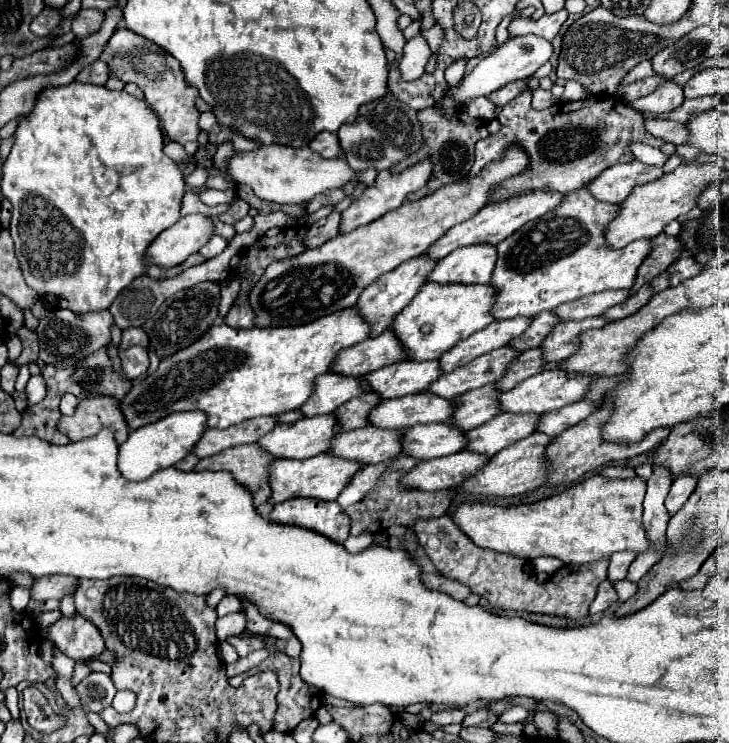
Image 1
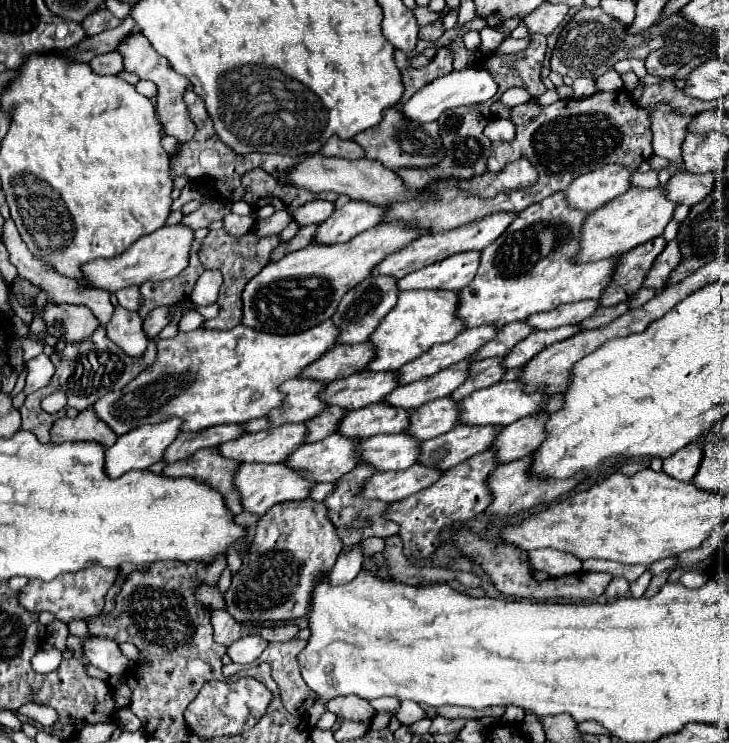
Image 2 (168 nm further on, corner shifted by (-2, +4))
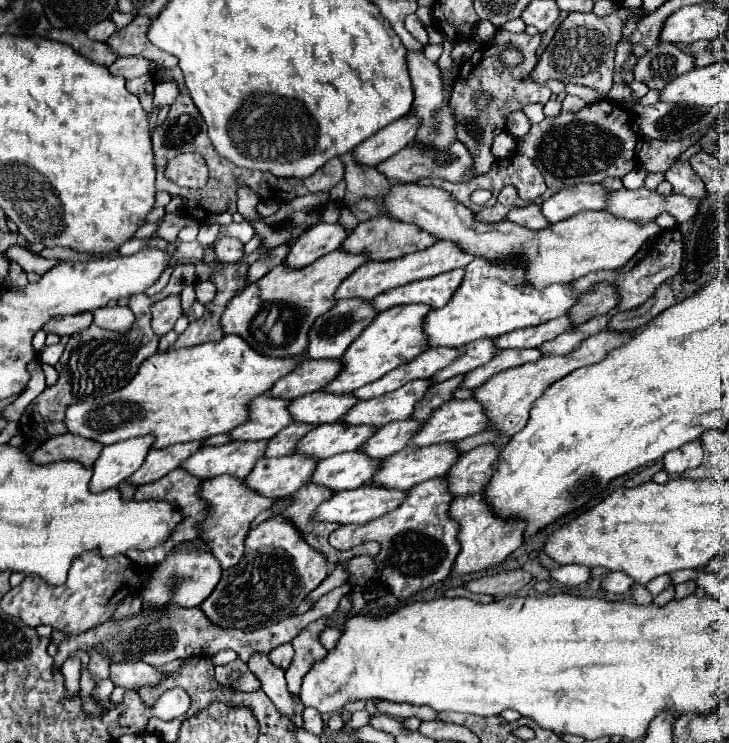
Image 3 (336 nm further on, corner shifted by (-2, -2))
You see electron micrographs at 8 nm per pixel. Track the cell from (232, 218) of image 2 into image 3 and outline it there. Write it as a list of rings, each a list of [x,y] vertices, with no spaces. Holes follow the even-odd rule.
[[[224,236],[214,244],[216,256],[220,262],[238,262],[244,256],[244,244],[238,238]]]

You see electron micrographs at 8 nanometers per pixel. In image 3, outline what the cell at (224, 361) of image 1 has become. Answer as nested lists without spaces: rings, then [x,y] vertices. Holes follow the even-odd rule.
[[[224,336],[218,342],[206,342],[190,348],[174,348],[166,352],[156,352],[146,362],[140,364],[138,376],[130,380],[130,384],[110,396],[92,402],[78,402],[66,410],[66,426],[68,432],[92,438],[102,444],[116,444],[120,440],[128,440],[134,436],[154,434],[154,448],[166,448],[180,442],[192,442],[200,438],[208,438],[214,434],[192,434],[192,432],[232,432],[236,426],[244,424],[250,418],[250,402],[266,392],[278,382],[278,378],[290,374],[294,368],[302,364],[306,356],[286,356],[272,358],[258,354],[254,348],[246,344],[240,336]]]

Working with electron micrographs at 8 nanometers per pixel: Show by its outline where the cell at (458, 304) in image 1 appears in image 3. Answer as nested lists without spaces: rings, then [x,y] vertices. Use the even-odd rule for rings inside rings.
[[[410,304],[410,306],[396,306],[396,308],[380,312],[374,318],[374,322],[352,342],[352,346],[342,356],[344,372],[340,372],[340,376],[336,380],[332,380],[324,390],[334,392],[334,394],[354,392],[354,390],[382,378],[390,370],[414,360],[418,354],[426,352],[428,336],[424,332],[424,320],[430,310],[432,308],[426,304]]]

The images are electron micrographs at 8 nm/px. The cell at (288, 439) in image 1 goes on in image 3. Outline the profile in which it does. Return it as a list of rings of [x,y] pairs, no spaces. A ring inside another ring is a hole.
[[[268,440],[256,442],[230,442],[224,446],[206,446],[190,456],[182,468],[200,478],[214,478],[220,474],[230,474],[236,478],[246,478],[256,462],[266,456]]]

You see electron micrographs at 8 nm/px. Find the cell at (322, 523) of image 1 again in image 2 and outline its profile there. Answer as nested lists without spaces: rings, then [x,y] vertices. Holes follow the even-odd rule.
[[[304,498],[276,504],[258,520],[252,544],[242,556],[242,566],[232,576],[232,584],[224,594],[226,612],[238,622],[290,622],[306,616],[314,586],[332,570],[340,550],[342,542],[338,540],[332,522],[326,518],[326,506],[322,502]]]

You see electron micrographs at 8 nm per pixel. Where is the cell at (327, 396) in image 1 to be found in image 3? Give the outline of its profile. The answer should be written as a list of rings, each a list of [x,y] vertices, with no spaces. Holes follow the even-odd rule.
[[[258,396],[258,400],[250,404],[250,420],[230,432],[232,440],[270,440],[294,422],[288,406],[290,400],[286,398]]]

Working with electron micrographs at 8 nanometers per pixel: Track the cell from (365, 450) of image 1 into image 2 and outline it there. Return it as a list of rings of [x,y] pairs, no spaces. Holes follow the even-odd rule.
[[[330,434],[320,442],[302,444],[300,450],[294,450],[294,454],[286,458],[284,464],[292,466],[306,480],[336,482],[342,474],[354,470],[358,460],[354,456],[356,444],[360,444],[360,440]]]

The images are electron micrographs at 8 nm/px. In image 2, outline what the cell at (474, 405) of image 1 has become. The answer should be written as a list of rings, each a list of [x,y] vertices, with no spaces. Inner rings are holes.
[[[450,398],[432,400],[410,412],[410,424],[406,428],[408,436],[424,442],[426,438],[436,438],[454,426],[458,426],[458,402]]]

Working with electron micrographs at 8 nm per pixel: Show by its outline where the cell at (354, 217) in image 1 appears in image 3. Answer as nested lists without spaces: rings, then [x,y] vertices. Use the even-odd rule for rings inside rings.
[[[320,222],[306,232],[300,234],[298,240],[294,240],[290,248],[288,262],[284,262],[290,268],[300,268],[312,264],[316,258],[322,258],[330,254],[332,250],[338,250],[342,242],[348,238],[350,230],[346,230],[342,224],[326,224]]]

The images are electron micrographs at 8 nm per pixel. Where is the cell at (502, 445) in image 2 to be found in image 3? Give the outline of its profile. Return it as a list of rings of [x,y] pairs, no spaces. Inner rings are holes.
[[[482,444],[462,454],[458,464],[454,464],[454,468],[446,474],[450,480],[450,492],[454,492],[454,496],[462,496],[484,490],[484,486],[492,480],[500,452],[502,450],[496,444]]]

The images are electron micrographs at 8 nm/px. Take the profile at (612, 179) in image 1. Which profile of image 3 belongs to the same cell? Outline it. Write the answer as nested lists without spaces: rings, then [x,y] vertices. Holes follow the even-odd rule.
[[[576,184],[550,196],[542,204],[542,212],[550,222],[566,220],[582,210],[602,210],[608,204],[610,190],[602,184]]]

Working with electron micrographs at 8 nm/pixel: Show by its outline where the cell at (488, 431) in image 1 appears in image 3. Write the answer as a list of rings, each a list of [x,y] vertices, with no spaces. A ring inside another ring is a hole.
[[[452,442],[446,444],[432,444],[432,446],[406,446],[404,450],[396,452],[394,456],[388,456],[384,460],[384,468],[374,476],[372,482],[386,486],[386,488],[398,488],[398,490],[410,490],[412,486],[430,480],[430,478],[438,478],[438,476],[446,476],[446,472],[458,462],[460,452]]]

